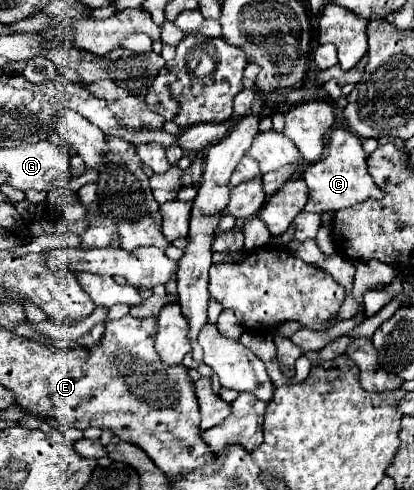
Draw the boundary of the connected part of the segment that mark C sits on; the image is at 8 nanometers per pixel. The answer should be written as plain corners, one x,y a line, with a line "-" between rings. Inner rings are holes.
334,129
328,141
328,155
314,163
308,165
308,169
302,173
304,181
308,185
308,203
304,211
312,213
322,213
322,211
340,211
346,207
352,207
364,199
380,199
382,191
376,187
372,177
368,175
366,167
368,153
362,149
360,137
346,129

